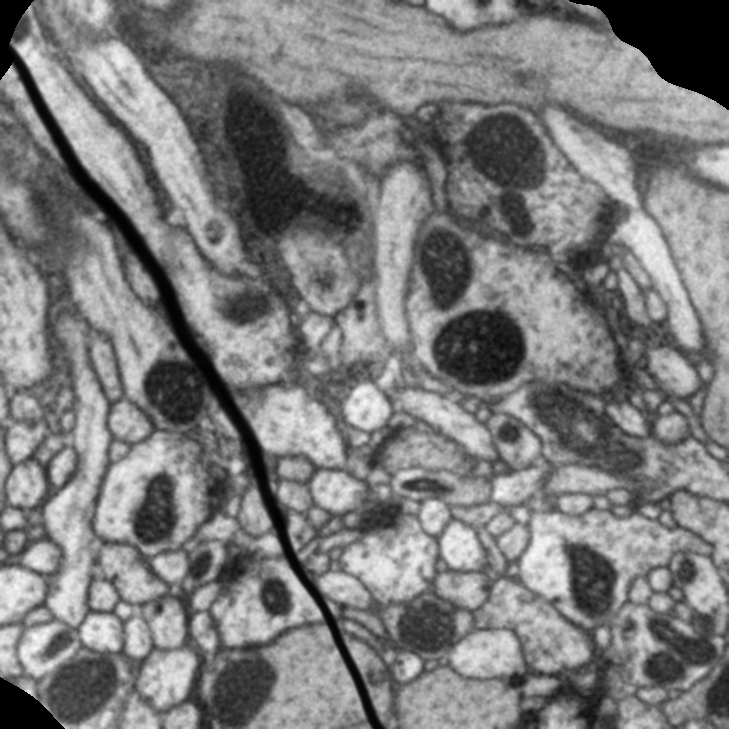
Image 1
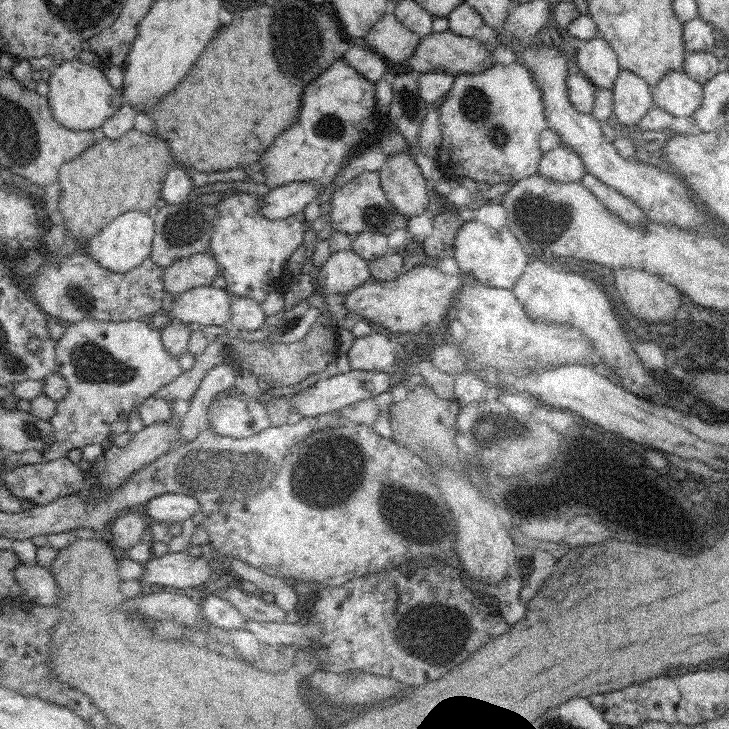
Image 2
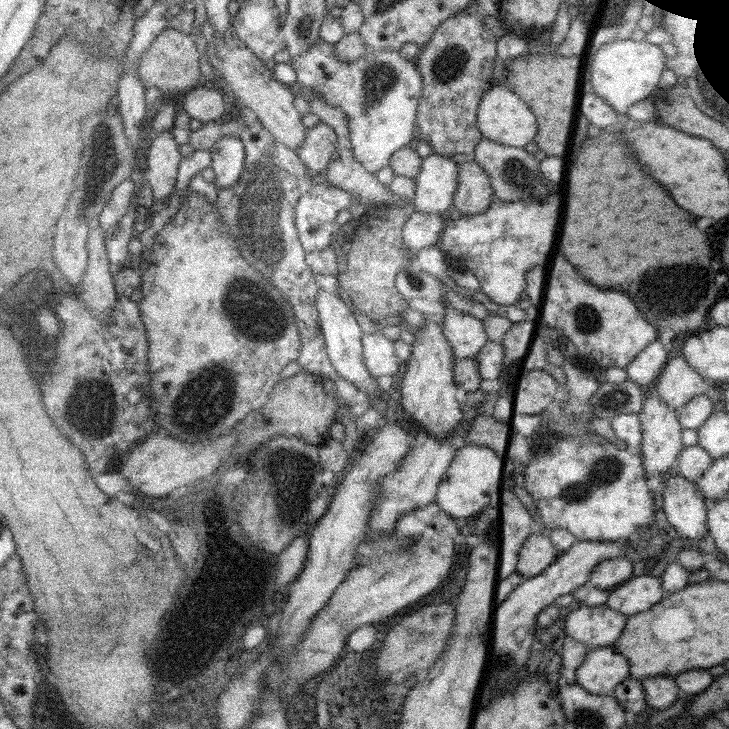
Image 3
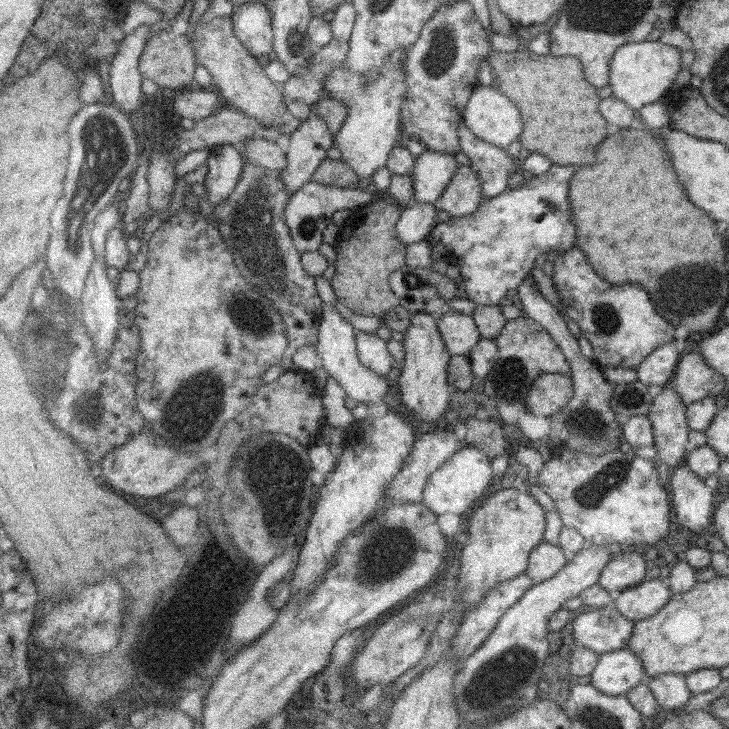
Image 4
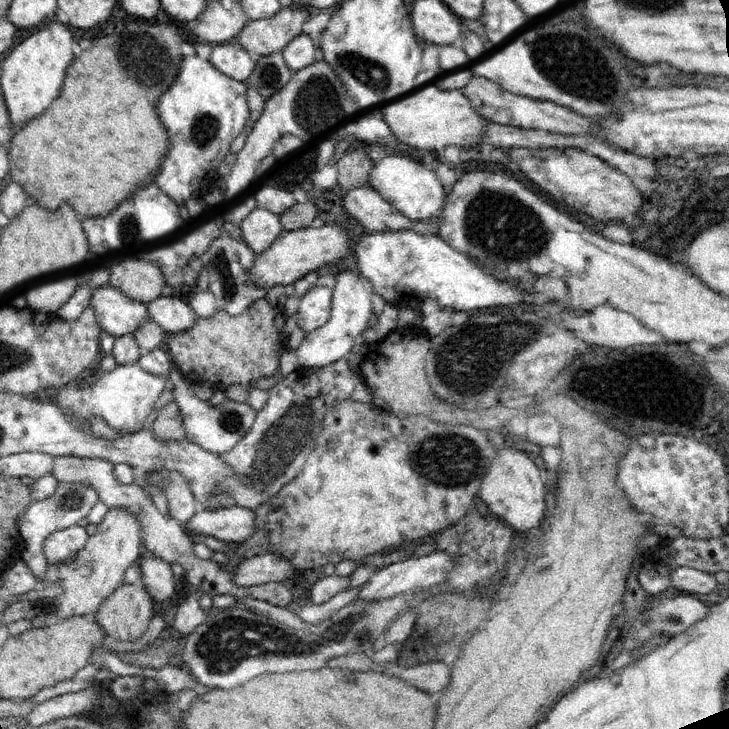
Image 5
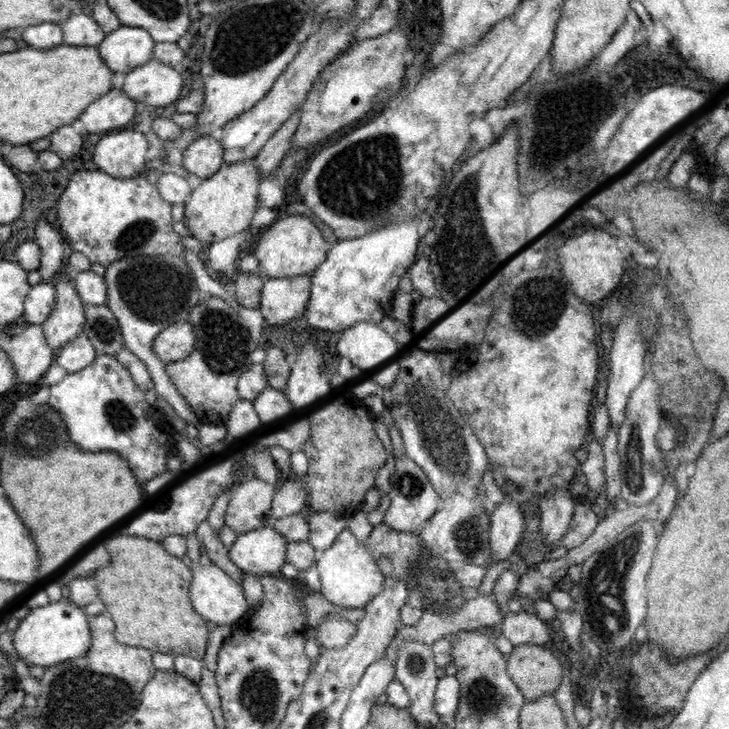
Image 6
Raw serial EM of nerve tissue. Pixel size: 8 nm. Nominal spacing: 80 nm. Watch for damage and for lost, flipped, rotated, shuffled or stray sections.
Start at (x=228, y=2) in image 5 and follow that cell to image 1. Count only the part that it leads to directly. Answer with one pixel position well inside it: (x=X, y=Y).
(x=165, y=615)

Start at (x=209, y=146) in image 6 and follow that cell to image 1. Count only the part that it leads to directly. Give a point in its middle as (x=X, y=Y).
(x=129, y=425)

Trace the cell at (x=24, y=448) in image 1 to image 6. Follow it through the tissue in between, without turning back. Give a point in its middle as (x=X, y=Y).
(x=153, y=83)

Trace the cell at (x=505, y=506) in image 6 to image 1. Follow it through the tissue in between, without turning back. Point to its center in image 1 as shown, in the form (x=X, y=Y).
(x=630, y=419)

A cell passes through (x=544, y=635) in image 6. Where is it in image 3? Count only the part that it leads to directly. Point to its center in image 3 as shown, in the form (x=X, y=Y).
(x=204, y=105)

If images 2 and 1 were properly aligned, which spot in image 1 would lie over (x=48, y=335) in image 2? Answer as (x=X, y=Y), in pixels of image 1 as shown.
(x=609, y=628)

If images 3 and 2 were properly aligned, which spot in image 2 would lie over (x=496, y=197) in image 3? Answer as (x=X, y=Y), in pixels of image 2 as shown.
(x=206, y=245)

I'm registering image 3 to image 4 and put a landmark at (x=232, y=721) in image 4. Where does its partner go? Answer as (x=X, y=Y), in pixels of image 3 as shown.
(x=239, y=722)

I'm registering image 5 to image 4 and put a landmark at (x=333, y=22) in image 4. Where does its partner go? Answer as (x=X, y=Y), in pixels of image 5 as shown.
(x=27, y=474)

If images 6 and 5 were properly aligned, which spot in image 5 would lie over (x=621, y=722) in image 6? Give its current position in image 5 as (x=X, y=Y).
(x=119, y=708)

